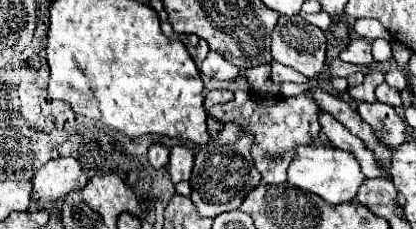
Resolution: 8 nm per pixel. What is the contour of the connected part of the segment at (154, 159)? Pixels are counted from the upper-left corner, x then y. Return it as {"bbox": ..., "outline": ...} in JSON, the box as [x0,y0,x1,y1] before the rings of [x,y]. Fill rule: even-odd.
{"bbox":[148,144,170,168],"outline":[[[154,144],[148,150],[148,160],[154,168],[164,168],[168,164],[168,156],[170,156],[170,150],[160,146],[160,144]]]}

